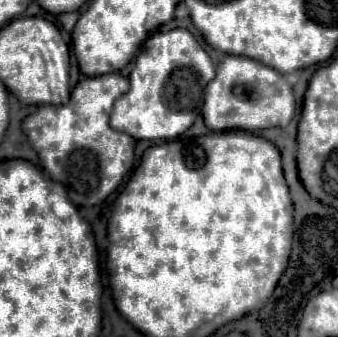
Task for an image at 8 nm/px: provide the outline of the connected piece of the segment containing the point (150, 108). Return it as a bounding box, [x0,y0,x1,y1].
[111,28,215,140]

